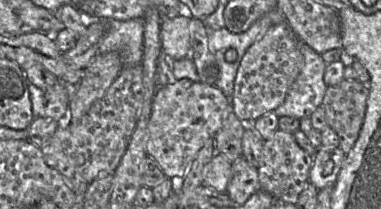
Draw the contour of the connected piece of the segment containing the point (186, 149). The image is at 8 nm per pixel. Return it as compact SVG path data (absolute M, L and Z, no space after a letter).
M189 79L169 82L154 95L147 127L147 156L156 161L167 178L179 182L205 142L215 138L230 110L230 99L215 86Z

